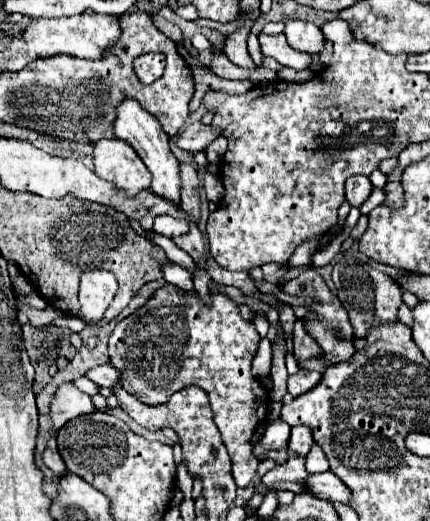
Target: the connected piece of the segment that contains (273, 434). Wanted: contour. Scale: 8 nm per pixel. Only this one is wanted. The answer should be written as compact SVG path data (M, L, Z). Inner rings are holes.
M270 421L262 439L258 441L258 445L254 445L254 455L260 459L260 445L266 451L288 447L288 439L290 439L290 425L286 425L284 421Z

